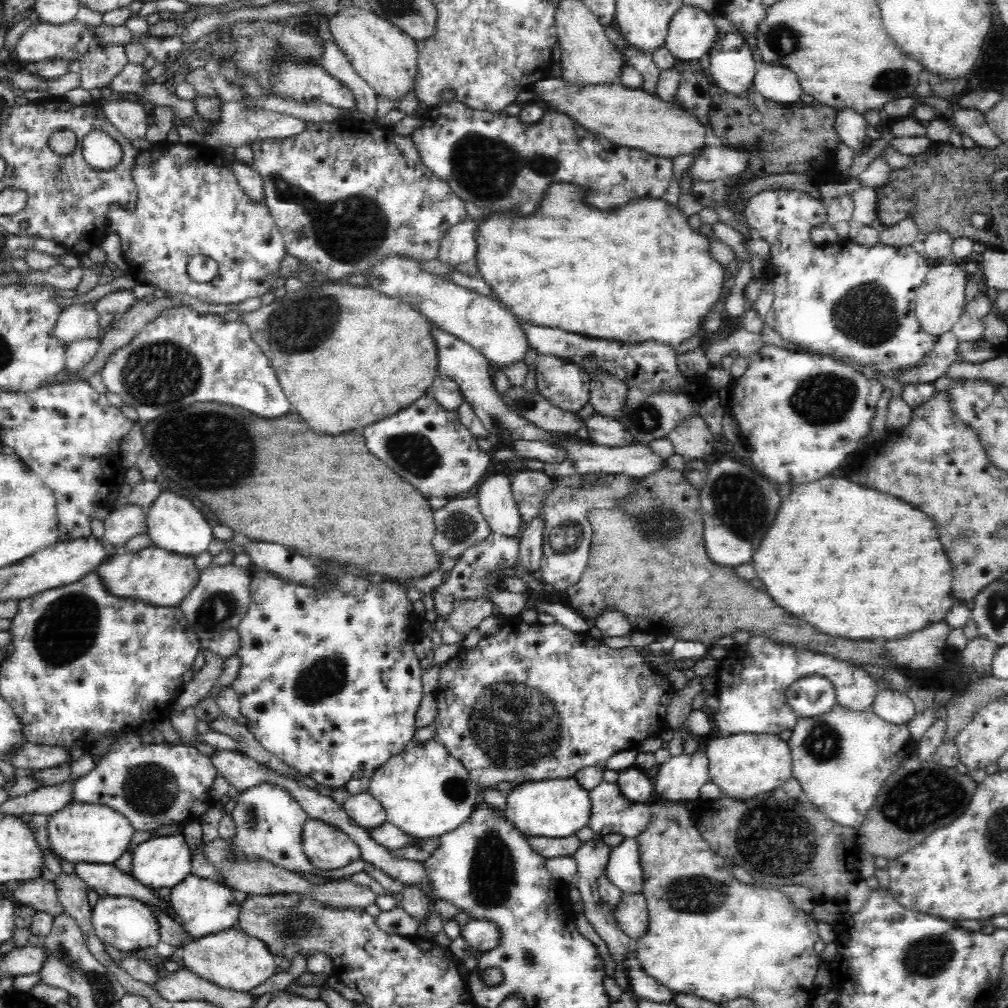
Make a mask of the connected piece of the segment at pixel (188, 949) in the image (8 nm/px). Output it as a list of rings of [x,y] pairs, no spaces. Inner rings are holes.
[[[234,927],[190,940],[180,949],[178,959],[184,969],[188,969],[200,979],[238,992],[249,992],[260,986],[274,975],[276,970],[274,955],[268,951],[264,942]]]

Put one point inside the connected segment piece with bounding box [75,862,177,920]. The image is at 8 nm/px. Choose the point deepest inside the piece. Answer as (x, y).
(107, 881)

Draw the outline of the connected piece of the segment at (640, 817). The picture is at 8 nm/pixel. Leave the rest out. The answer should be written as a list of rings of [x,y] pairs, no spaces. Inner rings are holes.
[[[600,782],[588,791],[588,799],[590,818],[587,826],[599,836],[614,833],[636,839],[651,821],[650,804],[628,801],[616,782]]]

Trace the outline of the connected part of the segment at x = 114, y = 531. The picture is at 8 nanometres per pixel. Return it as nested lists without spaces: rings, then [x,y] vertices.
[[[129,503],[113,508],[103,524],[105,532],[102,540],[108,540],[121,550],[133,536],[147,530],[147,515],[142,508]]]

